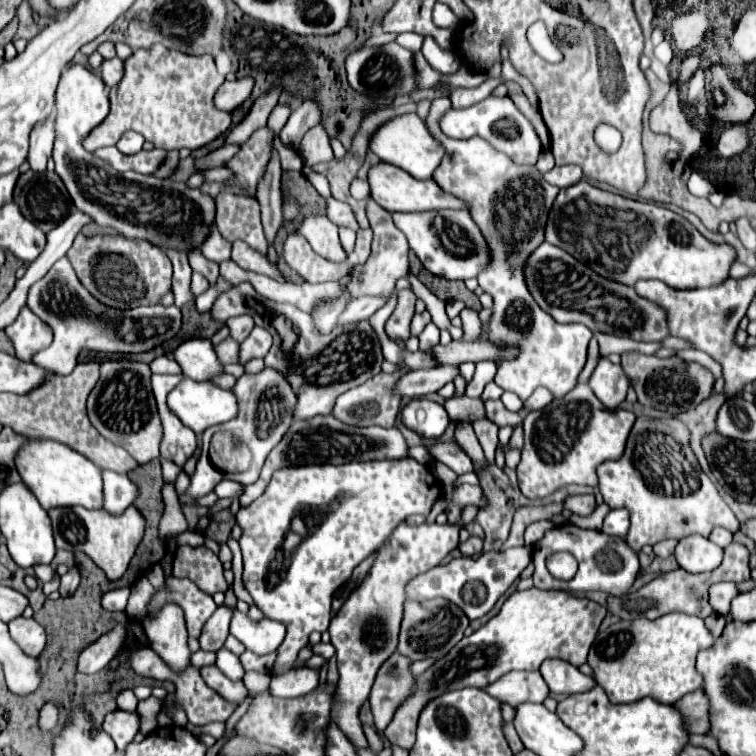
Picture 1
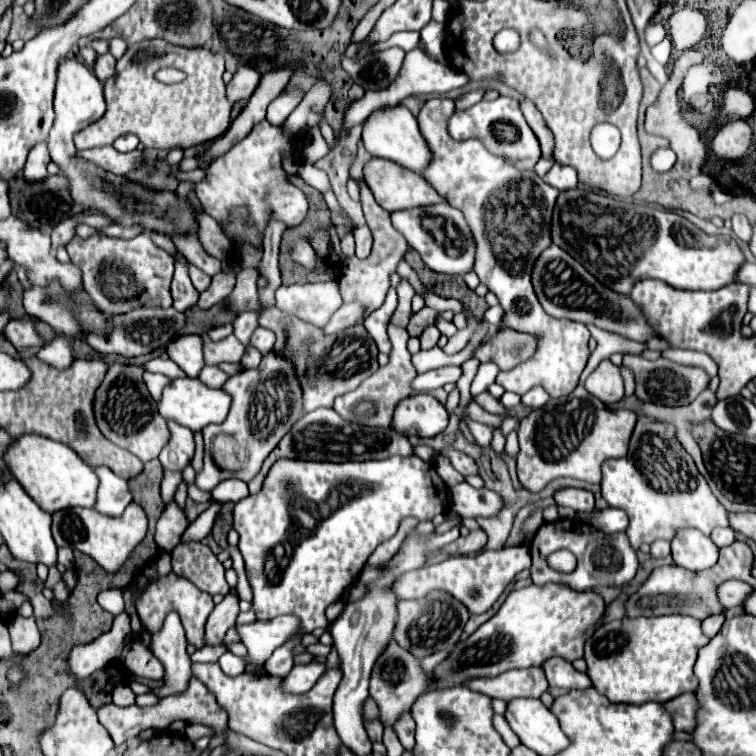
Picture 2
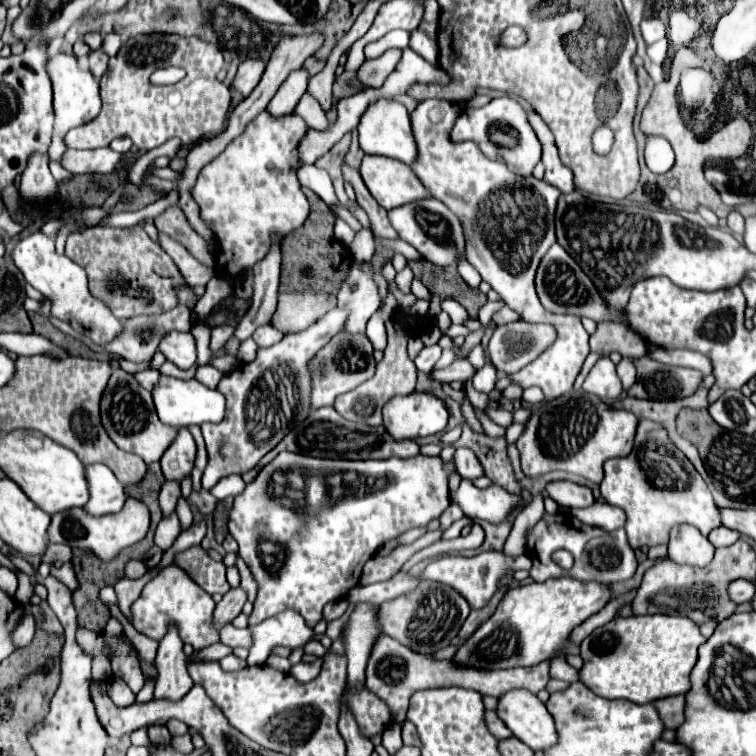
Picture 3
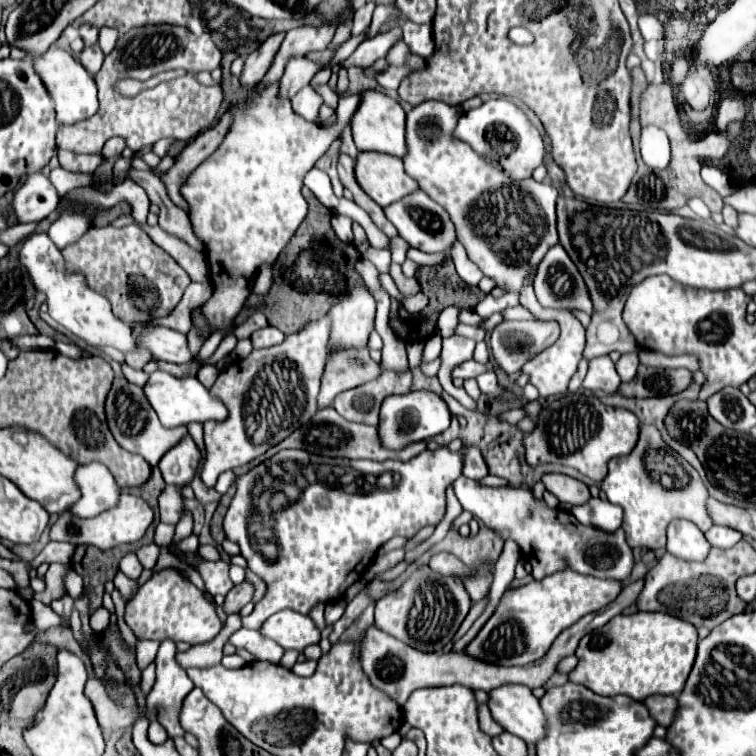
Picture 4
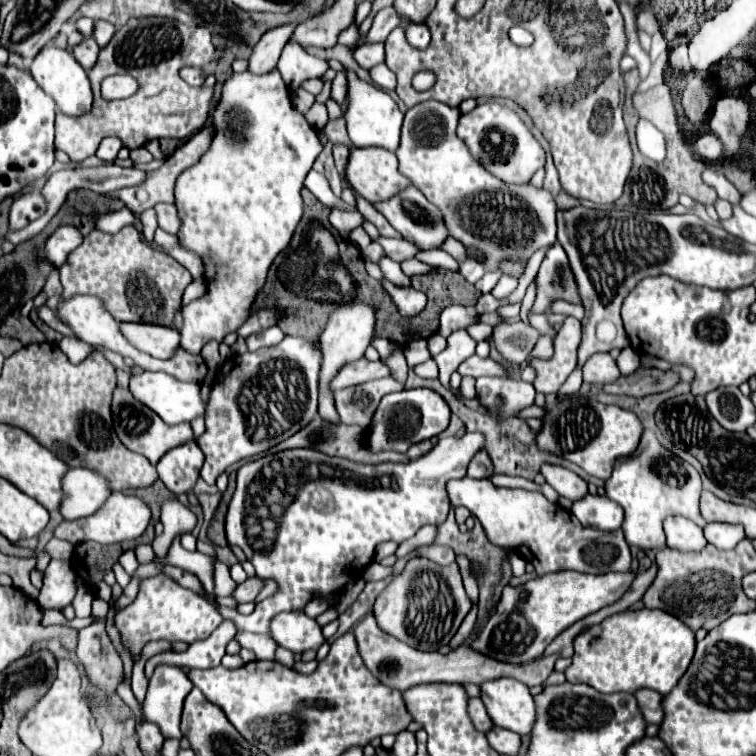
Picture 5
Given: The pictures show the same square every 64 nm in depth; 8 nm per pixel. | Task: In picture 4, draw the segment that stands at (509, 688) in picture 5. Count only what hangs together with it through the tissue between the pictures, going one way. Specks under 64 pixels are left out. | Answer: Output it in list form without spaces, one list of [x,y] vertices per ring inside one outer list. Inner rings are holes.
[[[504,684],[488,694],[492,718],[510,734],[536,744],[544,736],[546,718],[538,698],[524,684]]]

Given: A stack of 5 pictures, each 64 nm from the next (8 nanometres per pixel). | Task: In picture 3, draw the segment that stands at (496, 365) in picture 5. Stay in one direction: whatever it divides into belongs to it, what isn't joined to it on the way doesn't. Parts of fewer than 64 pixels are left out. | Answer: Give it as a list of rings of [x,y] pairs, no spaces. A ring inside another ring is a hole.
[[[456,360],[452,362],[448,368],[444,370],[436,370],[432,372],[432,378],[436,378],[438,382],[454,382],[454,380],[470,380],[474,376],[474,368],[468,360]]]

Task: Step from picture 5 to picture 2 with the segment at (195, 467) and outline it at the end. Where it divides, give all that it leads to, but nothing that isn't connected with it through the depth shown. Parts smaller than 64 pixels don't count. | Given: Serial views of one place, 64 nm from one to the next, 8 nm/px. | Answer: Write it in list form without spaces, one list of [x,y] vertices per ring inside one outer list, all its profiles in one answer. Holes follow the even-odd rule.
[[[168,422],[168,428],[172,436],[170,436],[170,442],[160,452],[160,462],[164,470],[182,472],[194,456],[194,436],[190,428],[184,428],[174,422]]]

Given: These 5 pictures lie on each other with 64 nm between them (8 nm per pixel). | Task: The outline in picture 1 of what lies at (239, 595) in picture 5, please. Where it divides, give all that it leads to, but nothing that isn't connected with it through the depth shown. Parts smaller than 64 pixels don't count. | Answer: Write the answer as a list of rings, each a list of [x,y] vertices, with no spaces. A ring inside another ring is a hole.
[[[222,604],[216,608],[216,612],[208,618],[208,622],[204,624],[202,636],[200,636],[200,648],[202,650],[220,650],[224,646],[224,640],[228,636],[228,626],[232,620],[232,612],[234,608],[228,604]]]

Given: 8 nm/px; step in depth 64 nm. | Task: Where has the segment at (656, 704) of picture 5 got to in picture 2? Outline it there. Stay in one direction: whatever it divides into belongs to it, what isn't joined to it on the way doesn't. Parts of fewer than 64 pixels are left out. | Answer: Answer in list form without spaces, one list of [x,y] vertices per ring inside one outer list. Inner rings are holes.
[[[680,694],[680,696],[676,696],[676,700],[668,700],[668,704],[662,704],[662,706],[672,716],[674,730],[678,734],[684,734],[690,740],[688,732],[696,724],[696,720],[694,720],[694,714],[696,714],[696,708],[698,708],[696,698],[692,694]]]

